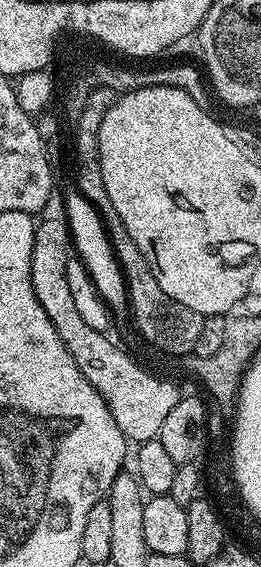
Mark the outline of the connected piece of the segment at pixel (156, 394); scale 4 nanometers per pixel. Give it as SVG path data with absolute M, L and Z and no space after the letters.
M64 219L45 220L42 224L40 221L34 227L33 249L31 250L31 286L35 290L35 298L39 298L39 306L43 306L43 310L47 310L47 318L51 318L51 326L55 326L55 330L59 330L59 338L63 338L63 346L67 346L71 358L75 358L75 366L79 366L83 378L87 378L87 382L91 382L91 386L95 386L95 390L99 390L99 394L104 396L105 401L108 402L111 414L115 418L115 426L119 426L126 441L142 444L148 440L156 440L161 435L167 414L171 414L175 402L181 400L182 389L177 389L173 385L176 383L172 379L162 378L157 372L147 368L144 363L138 362L136 364L128 356L129 352L124 347L118 346L119 348L116 348L99 329L92 328L85 321L85 316L81 313L76 298L73 297L73 288L69 285L71 273L67 266L71 256L65 251L69 252L70 248L69 227Z

